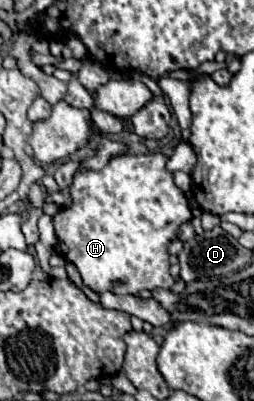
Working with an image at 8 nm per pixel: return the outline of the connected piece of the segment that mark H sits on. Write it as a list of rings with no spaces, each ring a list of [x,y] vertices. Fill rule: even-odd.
[[[129,154],[111,158],[103,170],[97,172],[77,172],[71,184],[73,204],[63,206],[57,216],[53,216],[57,232],[57,250],[67,260],[73,262],[83,282],[95,292],[115,292],[115,294],[137,294],[139,290],[171,288],[173,276],[169,274],[167,244],[177,238],[179,226],[189,222],[191,210],[183,192],[175,186],[173,174],[165,168],[167,156],[163,154]]]

